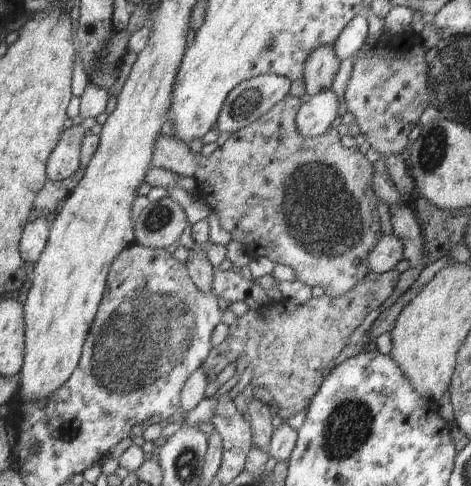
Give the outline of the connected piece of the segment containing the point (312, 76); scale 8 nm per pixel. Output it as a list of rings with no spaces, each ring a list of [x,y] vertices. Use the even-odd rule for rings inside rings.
[[[320,46],[318,50],[308,54],[304,64],[304,86],[312,97],[318,92],[330,90],[339,71],[341,61],[334,54],[331,46]]]

